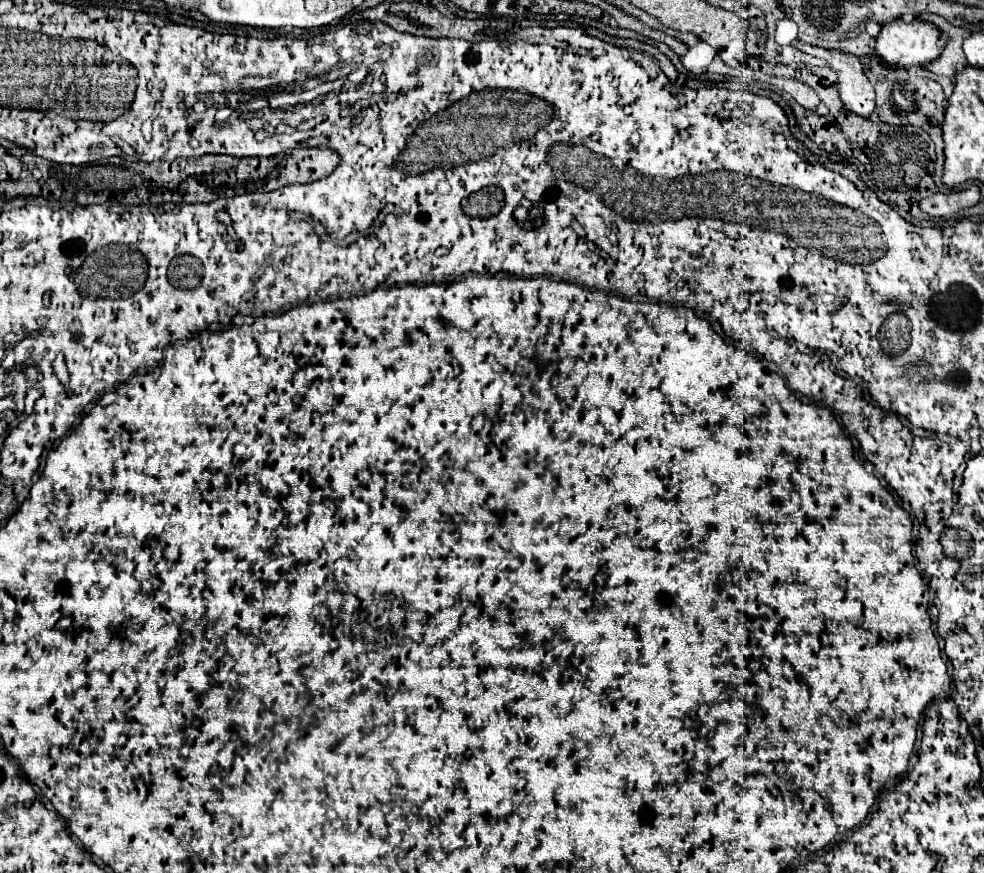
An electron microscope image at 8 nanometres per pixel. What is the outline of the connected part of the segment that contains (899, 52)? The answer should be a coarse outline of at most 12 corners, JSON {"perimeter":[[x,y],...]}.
{"perimeter":[[921,20],[885,24],[875,54],[911,68],[939,56],[939,30]]}

